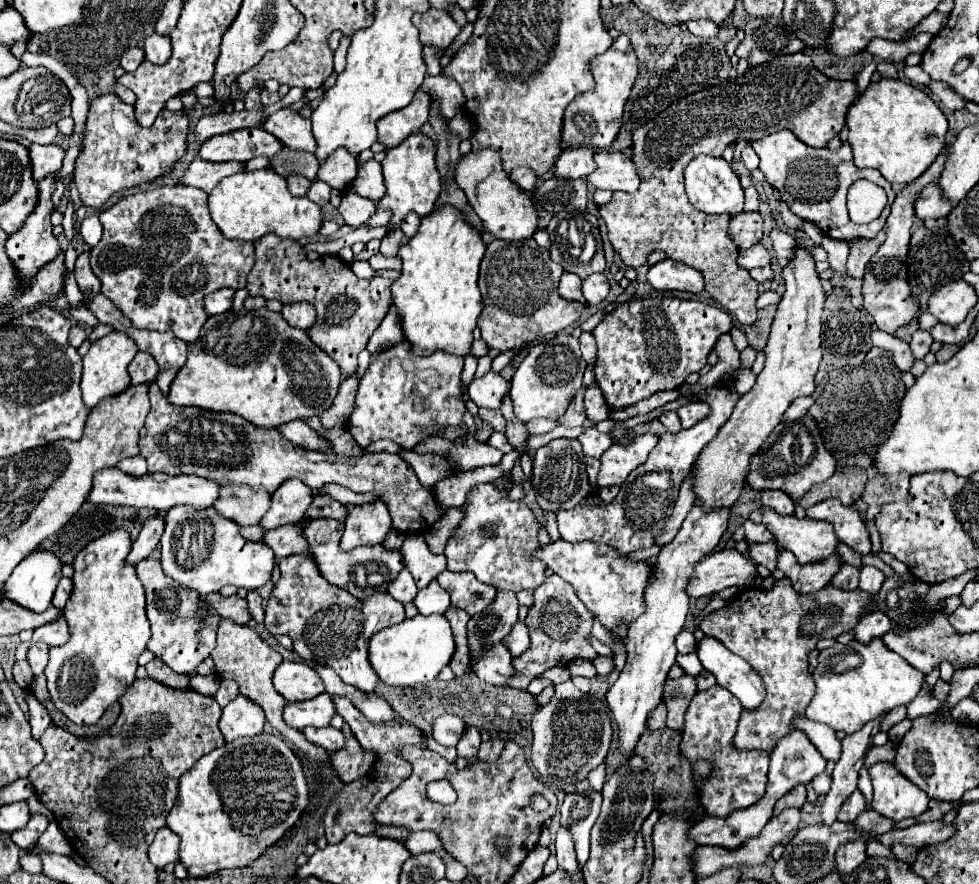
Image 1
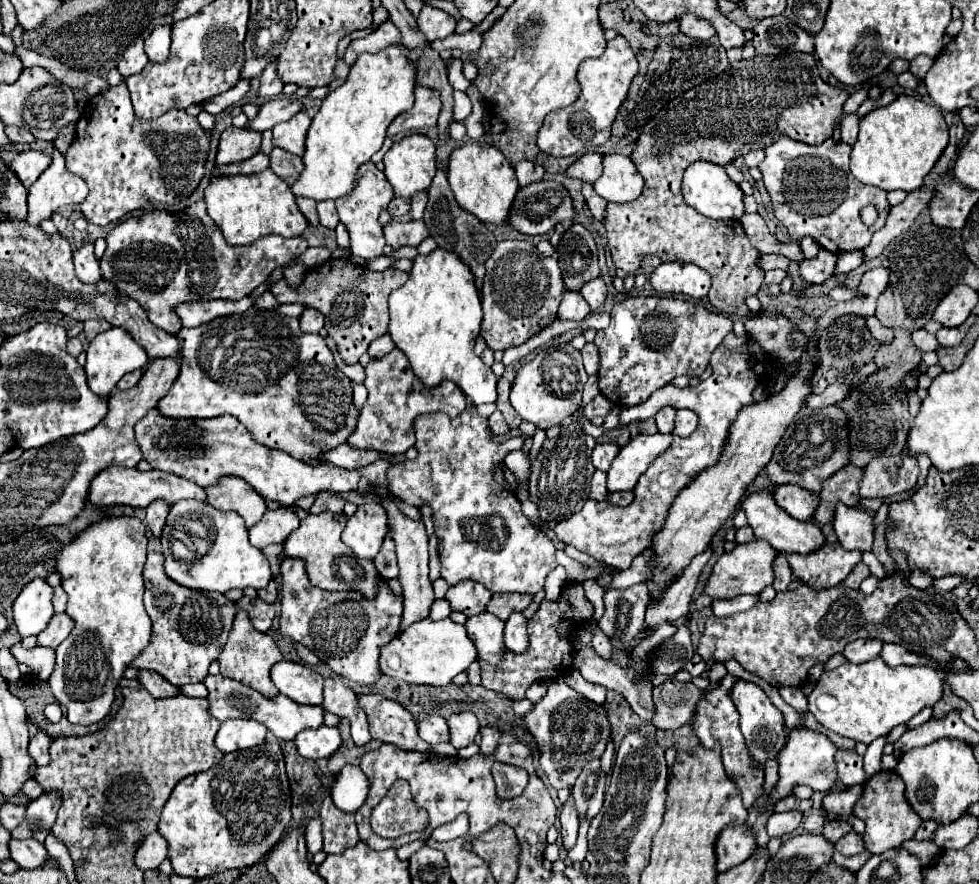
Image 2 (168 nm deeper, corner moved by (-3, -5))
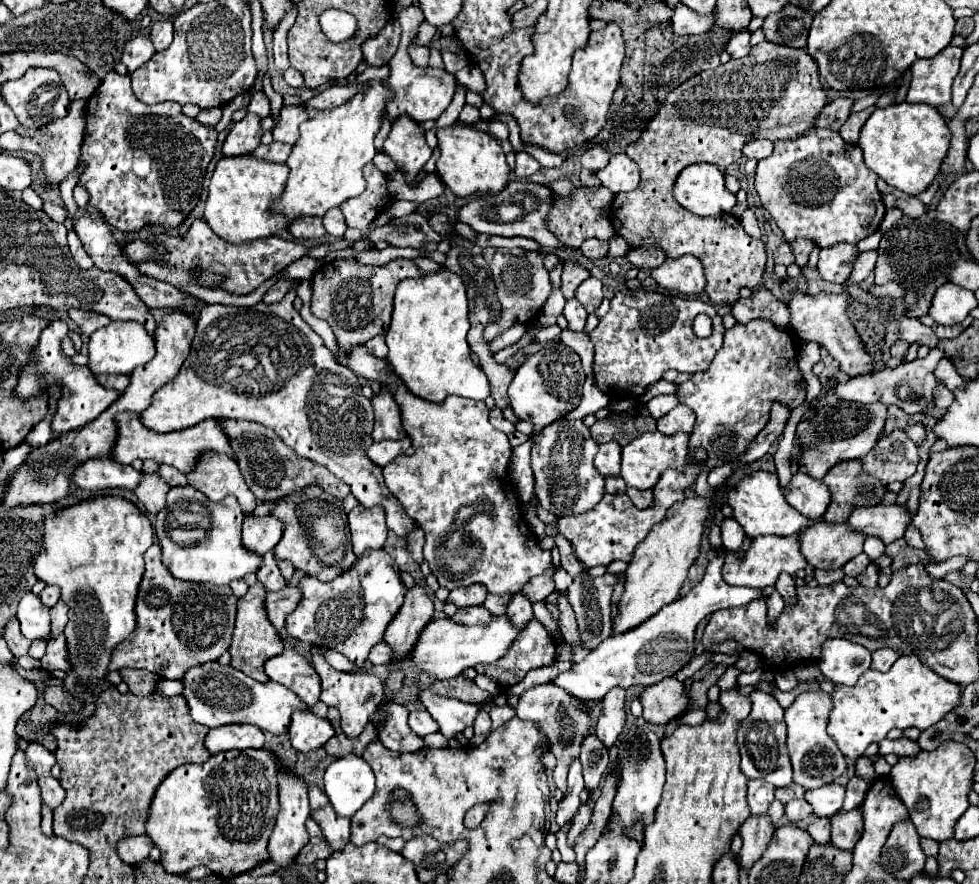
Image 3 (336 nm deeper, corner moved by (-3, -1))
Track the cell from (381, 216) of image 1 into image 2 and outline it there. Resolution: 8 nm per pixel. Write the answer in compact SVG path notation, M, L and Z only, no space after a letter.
M395 197L395 199L391 201L391 205L389 205L387 211L389 211L395 219L399 219L399 217L405 217L405 215L409 213L409 209L411 209L411 203L409 203L409 201L403 201L403 199Z

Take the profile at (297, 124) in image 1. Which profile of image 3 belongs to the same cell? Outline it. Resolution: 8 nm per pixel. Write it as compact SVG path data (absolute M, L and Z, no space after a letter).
M299 105L283 107L279 123L273 129L273 139L279 141L279 143L293 145L297 141L297 137L299 137L299 125L303 121L307 121L307 119L309 119L309 115L307 115L307 111L303 107L299 107Z

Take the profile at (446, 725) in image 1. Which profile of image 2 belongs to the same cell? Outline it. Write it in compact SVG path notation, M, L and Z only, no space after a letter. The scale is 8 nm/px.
M427 715L425 719L421 719L417 723L417 731L419 731L419 737L429 745L449 741L449 727L445 719L439 715Z

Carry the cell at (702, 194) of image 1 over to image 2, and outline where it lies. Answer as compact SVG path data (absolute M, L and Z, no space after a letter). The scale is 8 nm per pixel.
M697 161L691 163L691 167L683 175L683 197L687 205L695 207L701 215L711 217L711 219L739 219L743 215L743 191L739 185L735 185L725 169L715 163L705 163Z

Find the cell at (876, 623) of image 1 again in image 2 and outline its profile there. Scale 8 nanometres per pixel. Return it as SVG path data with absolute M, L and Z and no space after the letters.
M857 639L853 643L847 643L843 649L843 657L847 663L867 663L875 659L881 653L883 643L879 639Z

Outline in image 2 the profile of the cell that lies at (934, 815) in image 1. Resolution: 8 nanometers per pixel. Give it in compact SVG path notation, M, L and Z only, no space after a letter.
M923 821L921 827L919 827L917 833L915 833L915 839L917 839L917 841L921 841L921 837L923 837L923 839L929 839L929 837L933 837L935 829L937 829L937 823L935 823L935 821Z

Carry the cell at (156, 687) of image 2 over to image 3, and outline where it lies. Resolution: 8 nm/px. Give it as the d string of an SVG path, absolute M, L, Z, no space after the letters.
M121 669L119 671L123 681L129 685L131 693L135 695L151 695L157 689L157 683L161 677L157 677L155 673L147 673L147 671L139 671L139 669Z

